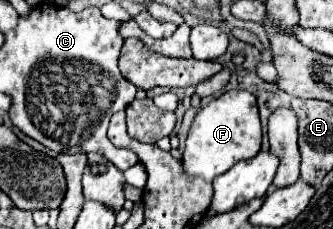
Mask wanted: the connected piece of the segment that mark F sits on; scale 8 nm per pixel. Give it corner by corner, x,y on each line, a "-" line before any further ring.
232,90
226,96
228,104
222,104
222,96
212,100
204,110
200,110
192,122
186,138
186,148
182,154
182,166
186,176
202,178
212,182
216,176
232,168
240,160
254,158
260,152
262,126
258,116
256,98
246,90

